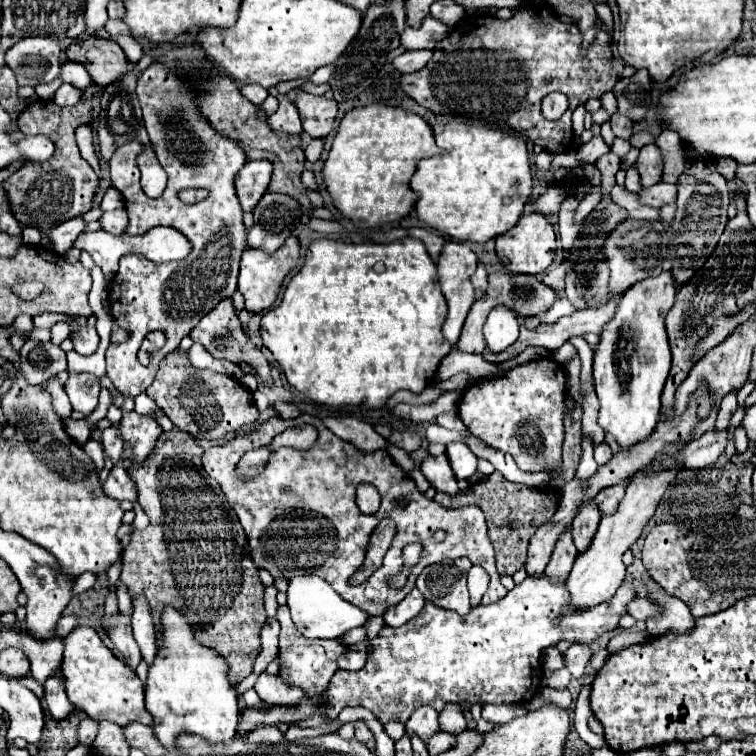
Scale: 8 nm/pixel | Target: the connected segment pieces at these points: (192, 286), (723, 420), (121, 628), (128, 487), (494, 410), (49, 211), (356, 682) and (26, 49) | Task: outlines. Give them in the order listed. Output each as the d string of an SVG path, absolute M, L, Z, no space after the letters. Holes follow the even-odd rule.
M153 62L137 80L137 98L141 102L149 140L159 164L169 174L167 188L159 198L149 198L139 184L135 158L141 144L125 144L115 150L109 160L113 188L123 194L125 210L129 214L127 234L143 234L153 226L173 226L193 244L189 258L179 262L153 264L143 256L125 256L119 262L119 270L111 280L107 298L117 324L129 332L129 340L107 348L107 376L123 396L135 398L145 392L159 370L159 362L179 348L181 338L187 336L219 300L231 298L237 292L239 260L247 248L247 228L235 194L235 176L247 162L247 156L239 142L221 136L197 110L195 100L203 94L199 88L203 82L207 80L191 80L177 70L169 70L163 62ZM189 188L205 188L209 196L197 204L185 204L179 198L179 192ZM153 330L161 330L167 336L167 344L153 356L149 366L141 366L137 350L145 334Z
M727 394L721 402L721 408L719 408L719 416L717 416L717 422L715 422L715 432L723 432L729 428L729 422L731 422L731 416L735 414L737 410L737 400L735 400L735 394Z
M115 616L109 622L103 622L105 628L109 628L109 638L111 642L117 646L117 650L123 654L127 666L131 670L135 670L141 662L141 654L139 654L139 646L131 634L131 622L127 616Z
M119 458L119 462L111 468L109 478L103 484L103 492L115 500L135 500L137 498L137 488L135 482L131 480L129 470L123 466L127 458Z
M547 358L531 360L503 372L501 376L495 376L493 380L477 382L463 392L459 416L471 434L459 436L457 431L447 430L439 424L429 424L425 438L429 444L465 442L477 458L489 460L495 466L495 470L499 470L507 480L535 488L547 486L553 478L561 474L559 468L555 472L543 470L559 466L563 446L565 396L567 396L565 368Z
M35 102L19 114L19 130L23 130L25 134L45 134L55 144L55 154L47 162L23 164L3 182L11 212L21 226L35 226L41 234L47 234L47 230L51 230L59 222L83 216L91 210L91 200L99 186L99 178L87 164L87 160L81 158L79 148L75 144L75 128L81 124L89 124L89 120L89 102L79 102L71 108L59 108L53 102Z
M547 574L541 576L527 576L521 584L517 584L513 590L507 592L507 596L495 604L483 606L479 604L473 608L467 616L459 616L451 610L443 610L431 602L425 604L421 614L413 618L411 622L391 628L383 626L379 636L371 640L373 644L373 654L367 658L367 664L357 670L357 672L345 672L339 670L333 678L329 688L315 698L305 696L303 702L295 708L277 708L271 706L271 716L247 708L243 720L239 722L239 736L251 732L257 728L257 724L291 724L299 718L309 718L313 712L317 712L317 704L321 698L327 700L327 706L319 708L319 714L325 714L327 718L335 718L345 706L365 706L371 710L381 724L387 724L391 720L407 722L407 718L417 710L419 706L433 706L437 712L443 710L443 704L447 702L461 702L467 700L469 704L517 704L517 702L527 702L533 698L533 694L541 686L541 652L547 650L549 646L555 646L559 640L569 640L569 642L579 642L579 644L591 644L597 636L603 632L613 632L619 626L619 620L627 614L627 604L637 596L635 586L633 586L633 576L627 576L619 590L615 592L609 602L601 602L599 606L591 610L573 610L569 604L569 594L567 594L567 582L551 582Z
M29 36L19 40L5 54L7 66L15 72L19 86L37 86L59 78L63 66L61 40L51 36Z

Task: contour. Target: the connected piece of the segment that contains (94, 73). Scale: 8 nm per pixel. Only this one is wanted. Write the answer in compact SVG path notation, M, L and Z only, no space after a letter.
M85 38L71 44L65 50L67 58L81 62L97 86L109 86L119 80L129 70L129 60L125 58L119 44L103 38Z

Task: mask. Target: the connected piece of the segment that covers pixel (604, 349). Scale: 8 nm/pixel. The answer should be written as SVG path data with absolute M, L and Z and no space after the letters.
M665 270L655 278L645 278L643 282L637 282L623 294L613 320L601 332L601 342L593 358L595 390L601 404L597 424L605 430L607 436L611 436L617 442L621 450L631 450L631 446L647 440L659 422L659 398L671 366L671 352L665 332L665 314L671 310L675 294L677 286L671 270Z

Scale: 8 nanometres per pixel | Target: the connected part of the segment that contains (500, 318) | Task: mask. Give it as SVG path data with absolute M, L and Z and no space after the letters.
M503 306L491 310L491 314L485 322L483 334L485 334L487 348L491 352L499 354L499 352L507 350L519 336L519 322L517 322L515 312L509 308L503 308Z

